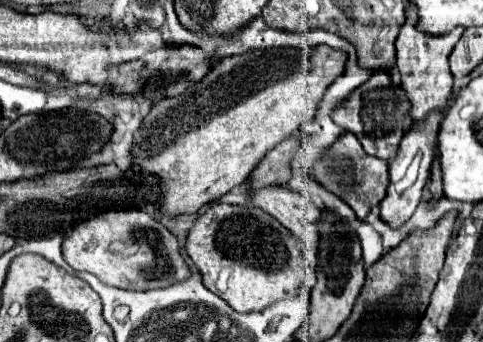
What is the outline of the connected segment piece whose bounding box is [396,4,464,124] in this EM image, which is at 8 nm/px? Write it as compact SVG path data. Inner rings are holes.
M410 4L406 10L406 24L400 30L400 36L396 40L396 62L402 76L402 90L406 92L410 100L410 118L412 124L422 122L432 110L440 110L448 104L452 94L452 72L448 66L448 56L462 36L464 28L456 28L454 32L446 36L428 36L420 34L416 28L416 6Z

